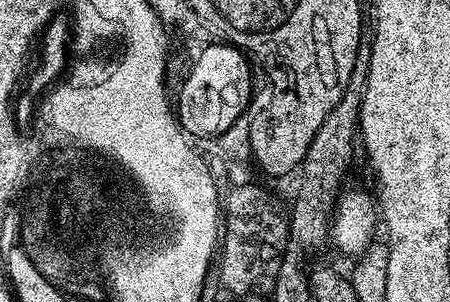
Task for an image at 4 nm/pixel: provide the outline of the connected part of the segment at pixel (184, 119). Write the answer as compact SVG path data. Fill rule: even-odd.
M219 43L201 50L180 88L178 102L176 98L176 117L195 139L217 138L245 115L253 97L253 69L247 55L230 43Z

